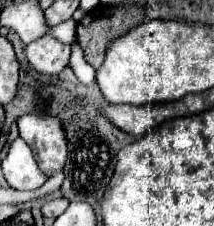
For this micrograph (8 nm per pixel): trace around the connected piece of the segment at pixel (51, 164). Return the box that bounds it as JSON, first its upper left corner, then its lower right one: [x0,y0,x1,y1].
[18,114,68,178]

